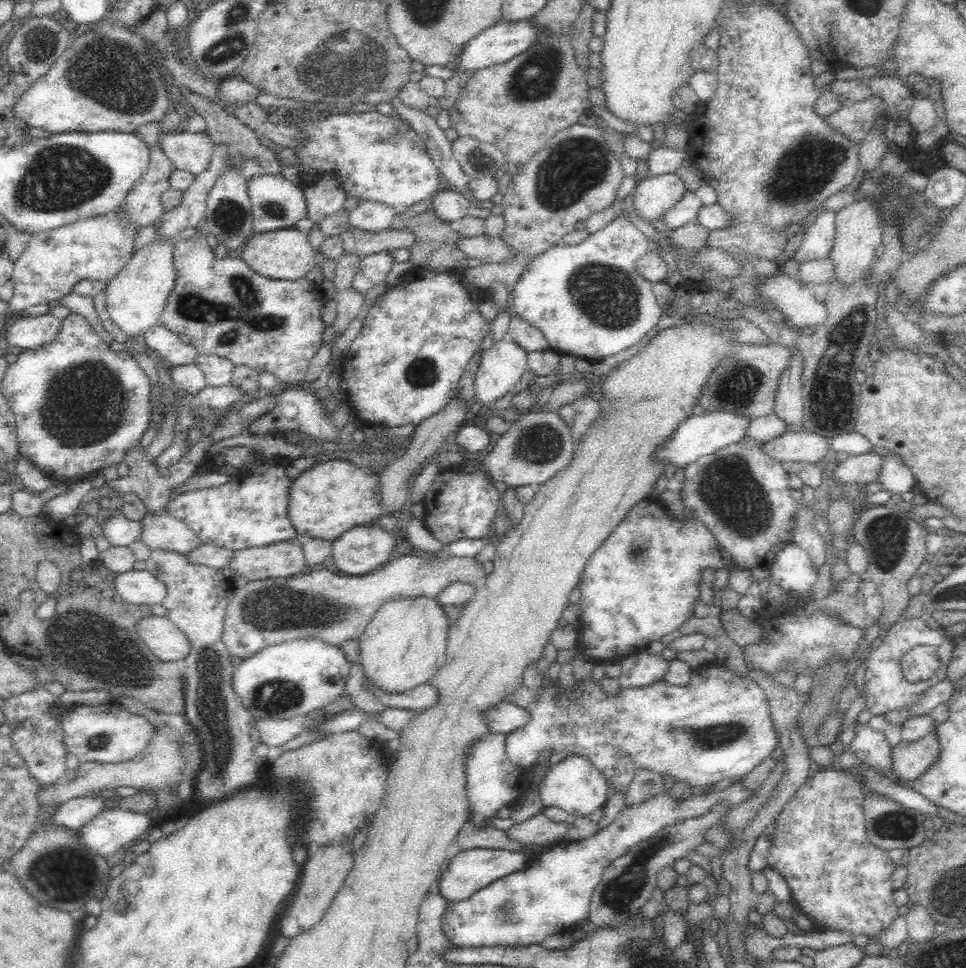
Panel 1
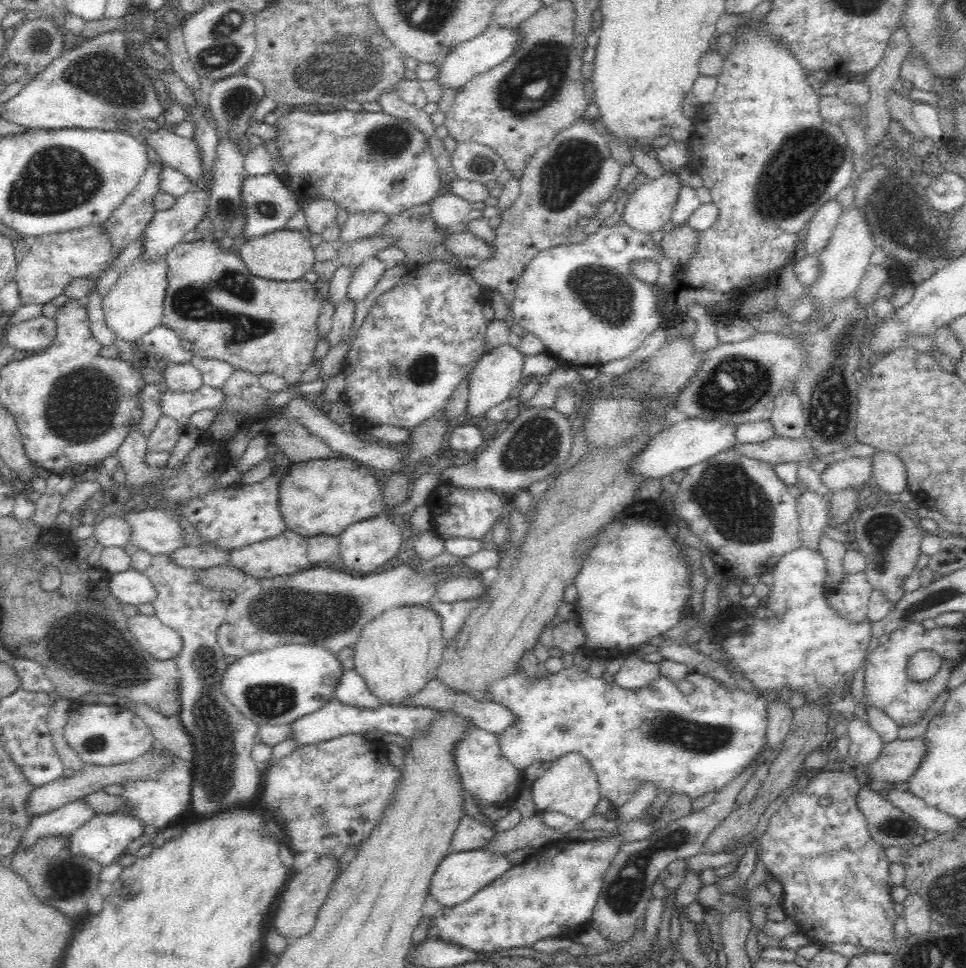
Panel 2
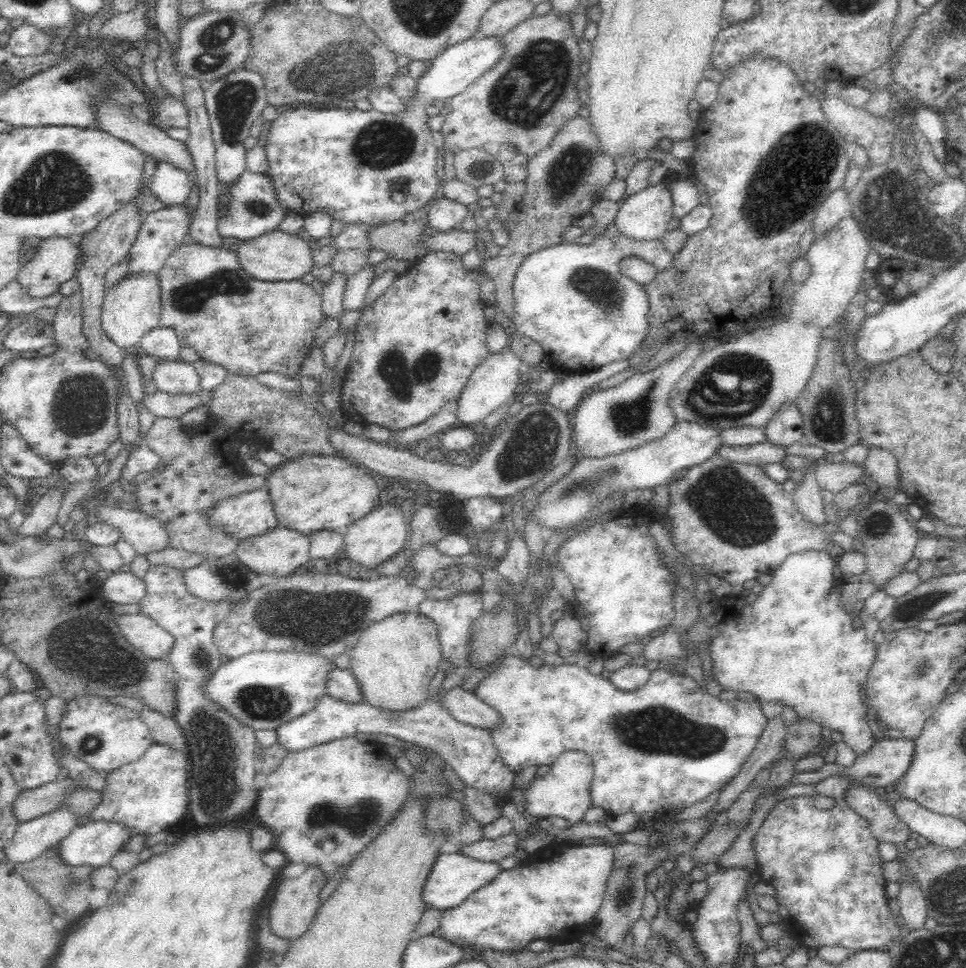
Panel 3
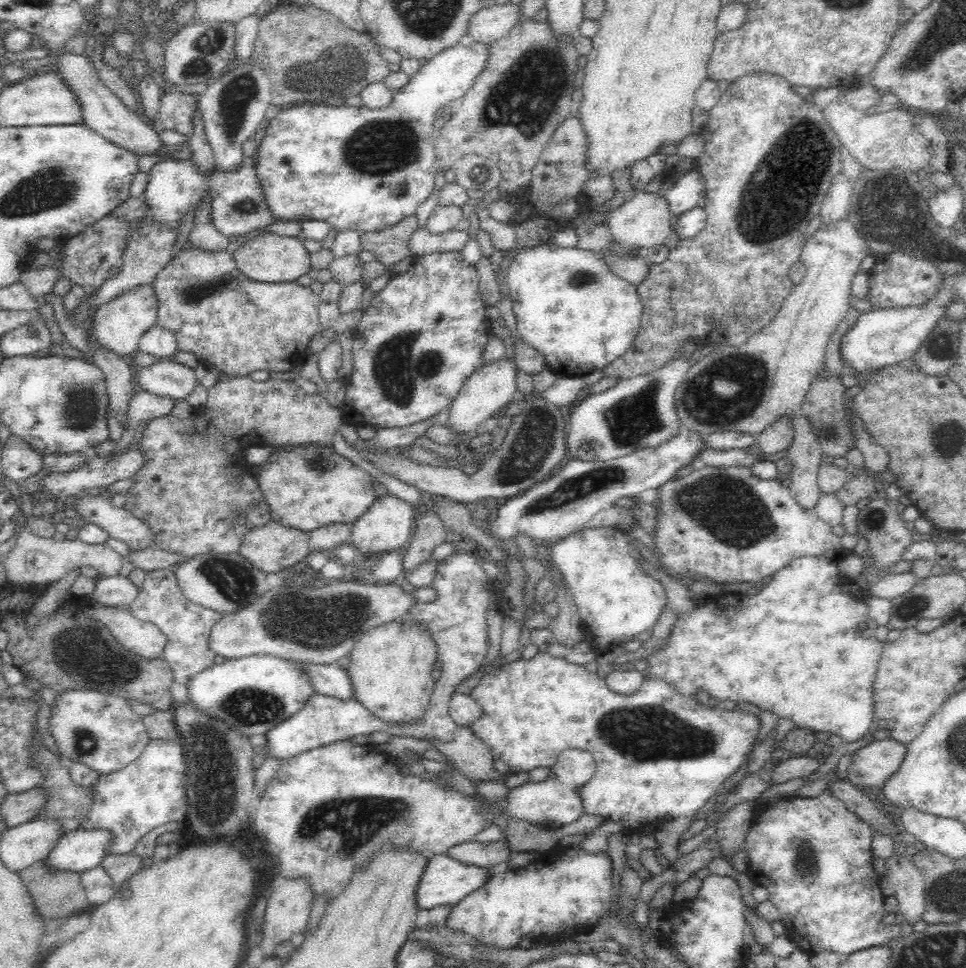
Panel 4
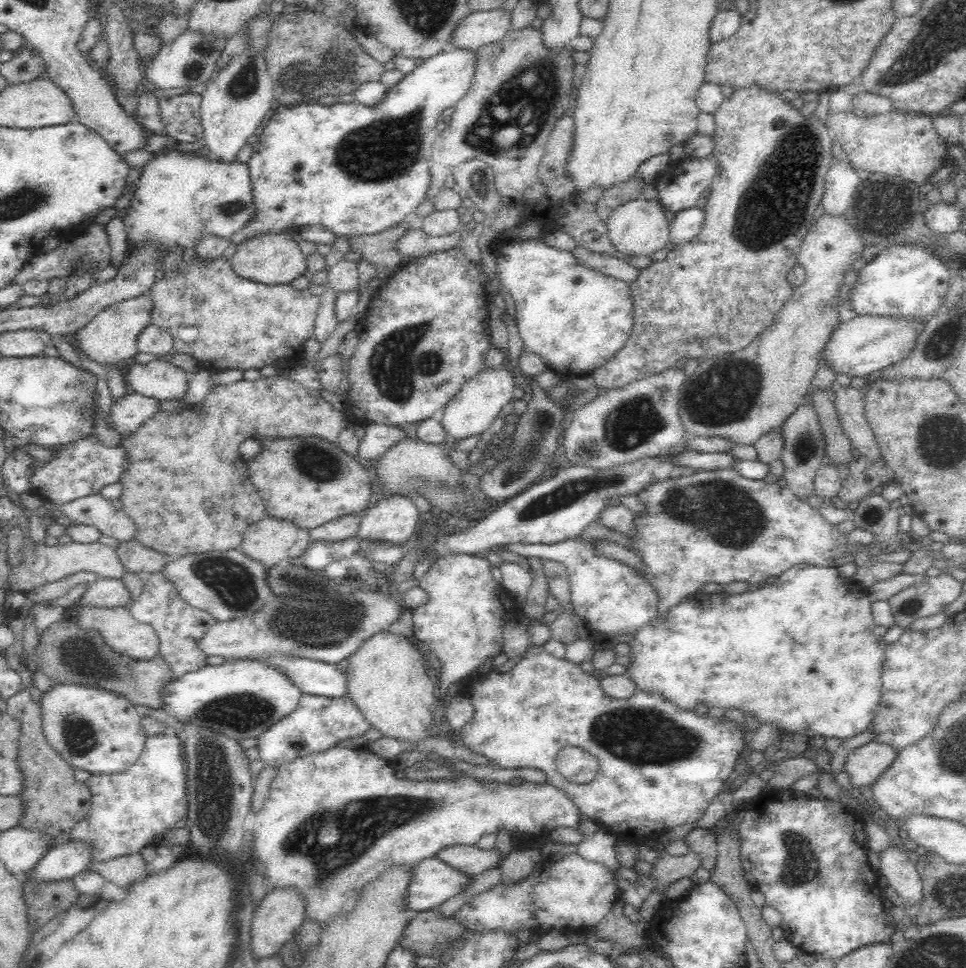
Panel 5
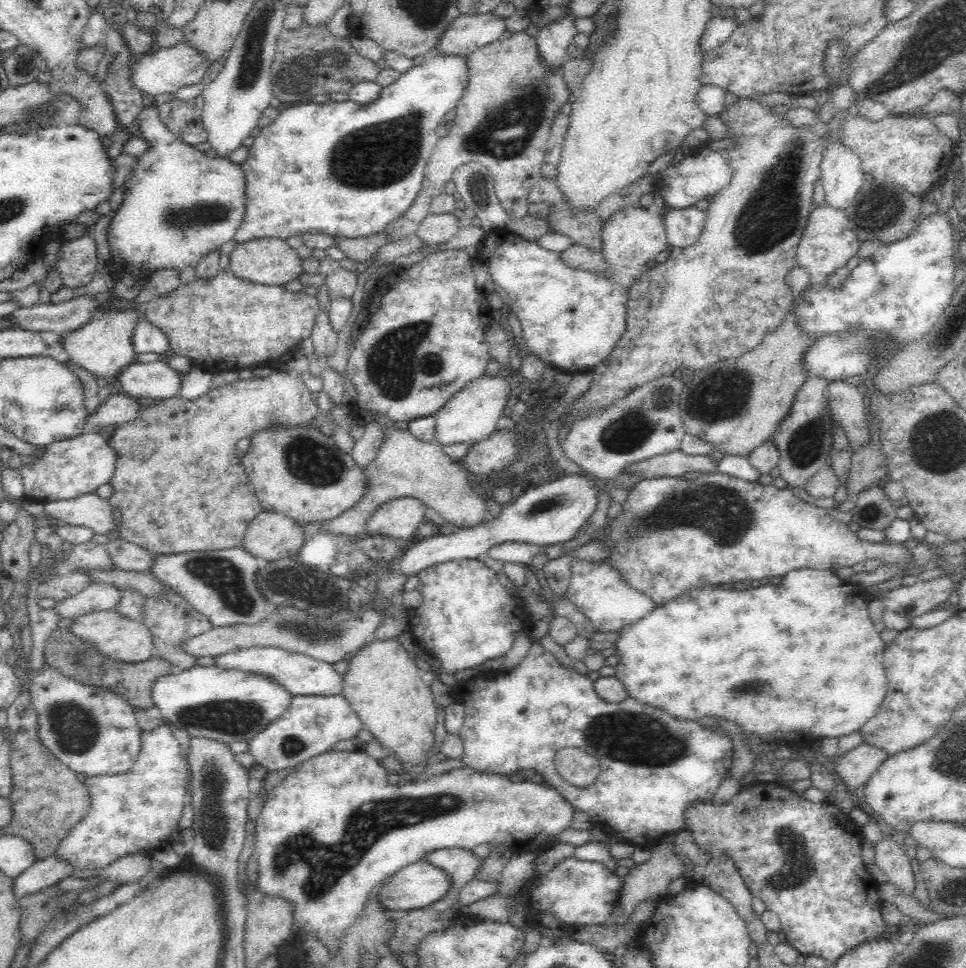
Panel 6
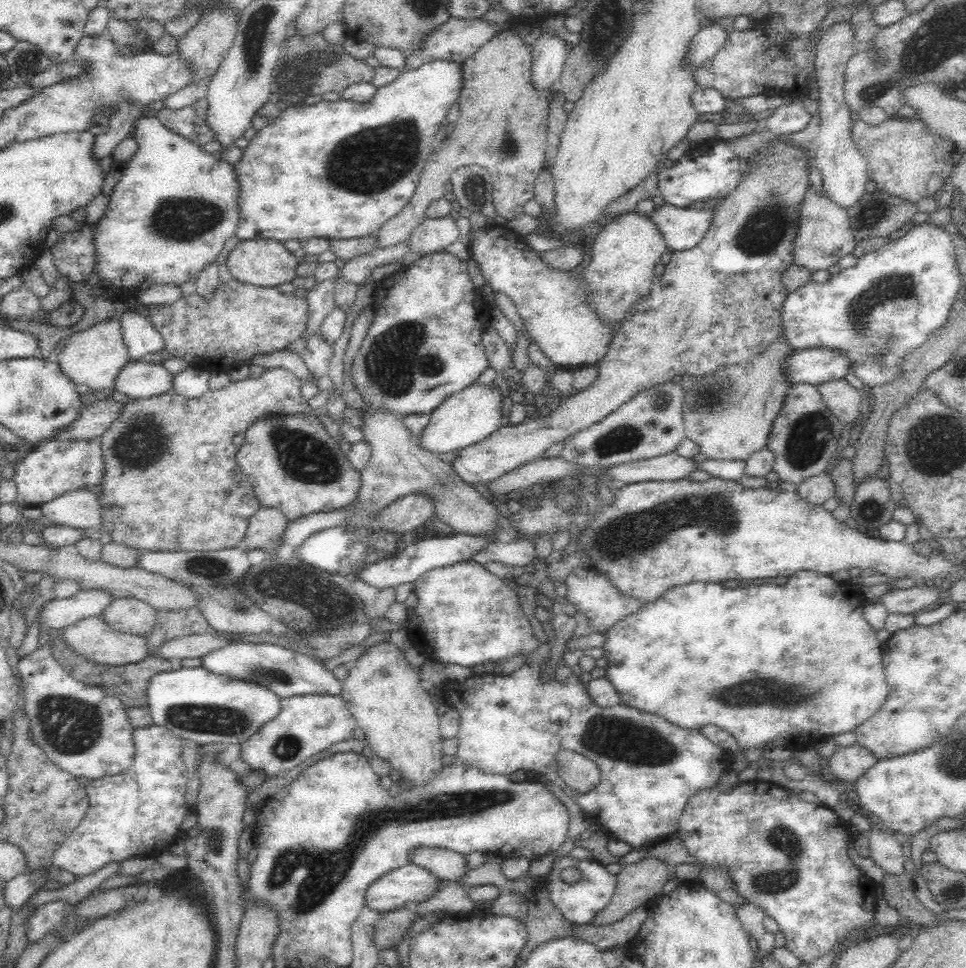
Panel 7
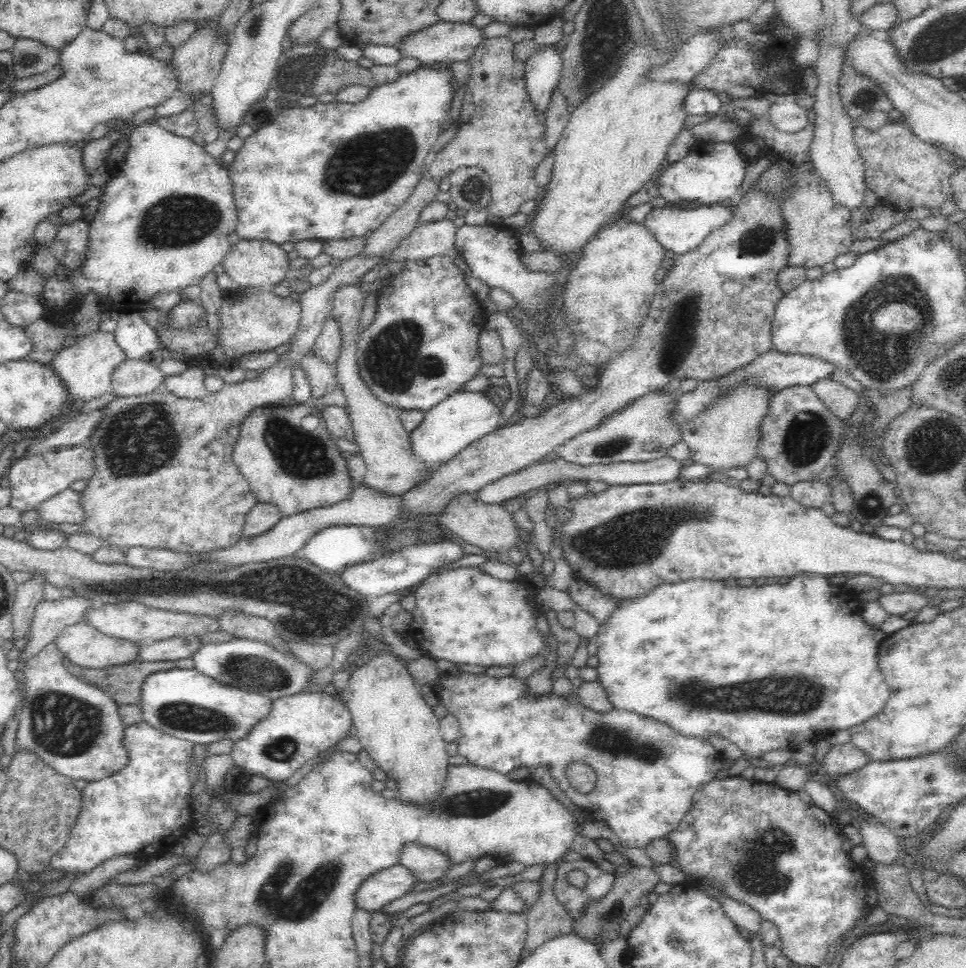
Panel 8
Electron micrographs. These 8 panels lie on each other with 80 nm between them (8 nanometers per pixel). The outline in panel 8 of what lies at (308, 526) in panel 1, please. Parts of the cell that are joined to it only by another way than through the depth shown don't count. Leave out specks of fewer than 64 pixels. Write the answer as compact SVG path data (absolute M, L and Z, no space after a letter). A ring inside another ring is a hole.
M300 403L294 406L270 406L254 408L250 416L240 424L240 438L236 440L232 451L232 464L238 466L240 474L249 483L260 502L276 505L282 517L292 516L313 508L330 506L349 497L357 486L352 483L349 463L342 458L341 450L330 437L326 424L320 420L316 430L304 430L302 419L316 415L317 411L310 404Z

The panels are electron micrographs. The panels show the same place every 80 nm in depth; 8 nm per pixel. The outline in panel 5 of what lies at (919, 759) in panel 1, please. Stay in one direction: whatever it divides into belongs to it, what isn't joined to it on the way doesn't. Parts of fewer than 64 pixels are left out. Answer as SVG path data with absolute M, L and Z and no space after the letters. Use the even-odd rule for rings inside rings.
M870 741L849 752L843 765L854 789L871 786L891 765L899 750L883 742Z

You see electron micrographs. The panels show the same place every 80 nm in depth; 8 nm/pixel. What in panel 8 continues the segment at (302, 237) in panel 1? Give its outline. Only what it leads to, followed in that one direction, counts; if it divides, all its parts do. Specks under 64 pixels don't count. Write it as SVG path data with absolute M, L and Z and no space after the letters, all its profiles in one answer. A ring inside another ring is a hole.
M242 240L232 245L230 252L221 262L223 272L226 272L235 282L237 287L272 288L284 279L291 278L292 271L287 253L280 248L280 244L274 244L266 240Z

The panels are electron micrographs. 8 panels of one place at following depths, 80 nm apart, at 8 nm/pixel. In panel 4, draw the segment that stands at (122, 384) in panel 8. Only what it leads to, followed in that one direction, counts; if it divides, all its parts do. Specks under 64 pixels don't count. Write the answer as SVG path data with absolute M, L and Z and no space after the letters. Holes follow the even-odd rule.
M157 359L147 367L134 367L134 385L137 390L168 396L180 401L192 392L197 383L195 369L174 361Z

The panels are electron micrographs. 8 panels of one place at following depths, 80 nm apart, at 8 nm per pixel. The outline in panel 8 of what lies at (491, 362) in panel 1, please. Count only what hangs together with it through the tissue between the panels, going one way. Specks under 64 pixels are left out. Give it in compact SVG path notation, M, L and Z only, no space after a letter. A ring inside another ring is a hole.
M456 391L437 406L425 411L424 420L416 430L410 432L412 451L422 462L426 462L426 465L436 468L458 455L472 442L497 430L503 424L502 420L499 408L486 397L485 391Z

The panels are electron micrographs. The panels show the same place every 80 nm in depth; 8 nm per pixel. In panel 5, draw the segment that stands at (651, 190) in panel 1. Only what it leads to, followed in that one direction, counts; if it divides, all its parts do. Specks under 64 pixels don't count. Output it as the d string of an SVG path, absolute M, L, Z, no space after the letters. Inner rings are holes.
M635 199L618 206L605 222L612 246L618 255L624 258L651 256L653 252L662 250L669 242L670 223L662 204L657 199Z

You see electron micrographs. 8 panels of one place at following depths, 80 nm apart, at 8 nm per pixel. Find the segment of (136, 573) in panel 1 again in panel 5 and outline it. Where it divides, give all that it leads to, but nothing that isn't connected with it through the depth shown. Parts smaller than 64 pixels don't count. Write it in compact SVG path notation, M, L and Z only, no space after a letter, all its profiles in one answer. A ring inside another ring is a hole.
M97 577L80 597L78 602L66 608L74 613L80 606L97 606L98 608L126 607L130 600L130 591L126 588L122 579L110 577Z

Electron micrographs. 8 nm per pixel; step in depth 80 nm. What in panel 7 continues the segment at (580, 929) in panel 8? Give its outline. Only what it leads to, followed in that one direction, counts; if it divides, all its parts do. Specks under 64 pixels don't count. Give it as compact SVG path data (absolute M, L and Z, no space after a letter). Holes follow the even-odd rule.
M651 856L639 862L624 865L617 874L618 886L616 886L616 892L611 902L608 902L608 905L606 905L606 908L600 914L596 914L592 918L590 925L601 926L613 924L618 920L622 920L624 916L630 914L632 910L639 908L640 905L652 902L653 899L664 895L662 890L664 890L664 886L668 882L672 881L670 879L670 873L674 873L674 870L675 868L668 865L668 863L664 863L664 861Z

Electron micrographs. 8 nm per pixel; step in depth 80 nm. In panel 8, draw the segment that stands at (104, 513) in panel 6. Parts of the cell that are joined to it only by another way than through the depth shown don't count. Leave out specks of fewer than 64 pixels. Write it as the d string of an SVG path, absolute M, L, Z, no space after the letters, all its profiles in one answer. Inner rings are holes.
M70 488L41 502L36 510L40 522L49 526L55 526L62 522L82 524L87 517L81 505L81 494Z

